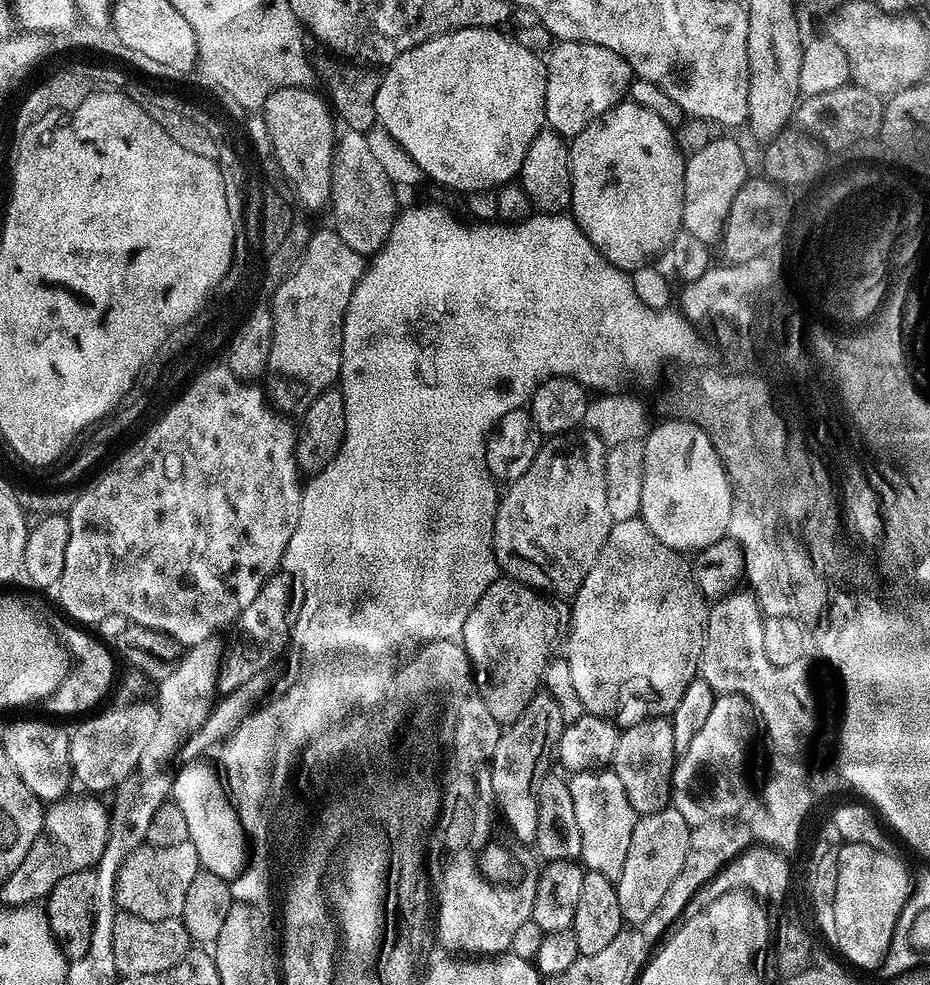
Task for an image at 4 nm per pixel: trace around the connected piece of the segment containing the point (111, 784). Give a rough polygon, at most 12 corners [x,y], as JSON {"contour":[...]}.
{"contour":[[155,703],[85,719],[70,736],[75,783],[111,793],[136,772]]}

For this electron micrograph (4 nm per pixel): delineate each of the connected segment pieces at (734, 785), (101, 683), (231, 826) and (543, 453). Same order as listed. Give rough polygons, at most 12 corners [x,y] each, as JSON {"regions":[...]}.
{"regions":[[[717,695],[677,759],[677,796],[709,820],[750,795],[758,724],[743,696]],[[75,623],[54,631],[71,660],[46,701],[56,716],[91,713],[113,691],[117,657]],[[189,761],[171,801],[203,871],[233,881],[246,833],[219,771]],[[549,436],[496,506],[505,577],[575,597],[613,526],[608,450]]]}

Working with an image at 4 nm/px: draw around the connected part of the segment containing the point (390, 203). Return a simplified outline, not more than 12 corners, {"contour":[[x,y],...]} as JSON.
{"contour":[[352,129],[336,141],[334,231],[365,258],[398,212],[395,185]]}

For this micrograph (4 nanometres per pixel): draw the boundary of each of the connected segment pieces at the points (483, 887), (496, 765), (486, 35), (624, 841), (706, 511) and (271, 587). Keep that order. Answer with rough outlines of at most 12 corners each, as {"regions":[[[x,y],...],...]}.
{"regions":[[[489,839],[447,853],[434,933],[448,954],[501,955],[534,910],[532,876]],[[538,694],[492,752],[492,798],[520,846],[566,721]],[[500,28],[387,65],[376,118],[456,192],[519,177],[545,61]],[[616,772],[569,775],[587,871],[614,882],[638,813]],[[681,418],[642,440],[639,519],[695,554],[728,536],[734,495]],[[277,574],[240,613],[220,669],[231,694],[289,647],[289,577]]]}

